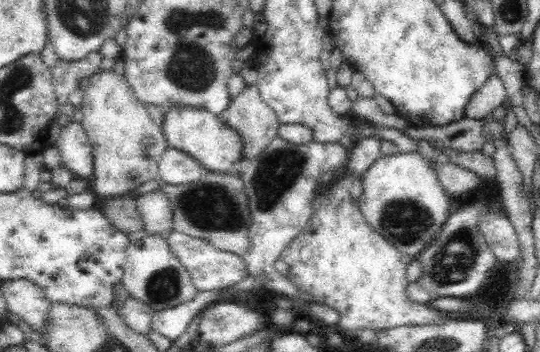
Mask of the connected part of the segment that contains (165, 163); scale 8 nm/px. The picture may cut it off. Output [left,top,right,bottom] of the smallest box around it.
[158,146,204,184]

